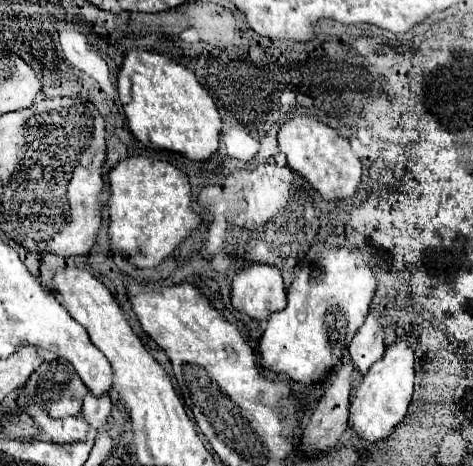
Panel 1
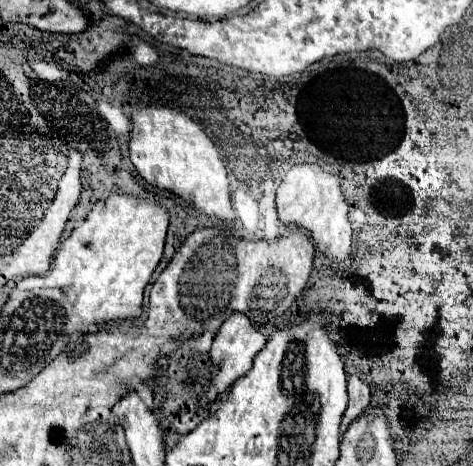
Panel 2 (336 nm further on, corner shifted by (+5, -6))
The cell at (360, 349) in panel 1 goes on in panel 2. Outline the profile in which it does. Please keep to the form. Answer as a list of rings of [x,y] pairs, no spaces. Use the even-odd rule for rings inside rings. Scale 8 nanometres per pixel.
[[[357,375],[349,377],[347,385],[349,385],[349,405],[347,405],[347,411],[345,411],[343,421],[341,421],[341,433],[345,433],[347,427],[357,417],[361,417],[365,413],[365,409],[369,407],[369,401],[371,401],[369,385],[365,381],[361,381]]]

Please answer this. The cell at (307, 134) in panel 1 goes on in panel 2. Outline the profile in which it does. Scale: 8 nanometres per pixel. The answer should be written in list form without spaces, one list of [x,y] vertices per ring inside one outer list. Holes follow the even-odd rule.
[[[299,163],[285,175],[277,189],[277,213],[279,221],[287,227],[305,229],[311,233],[315,247],[325,253],[333,263],[343,263],[351,255],[351,223],[347,219],[347,203],[343,199],[337,177],[325,173],[319,165]]]

